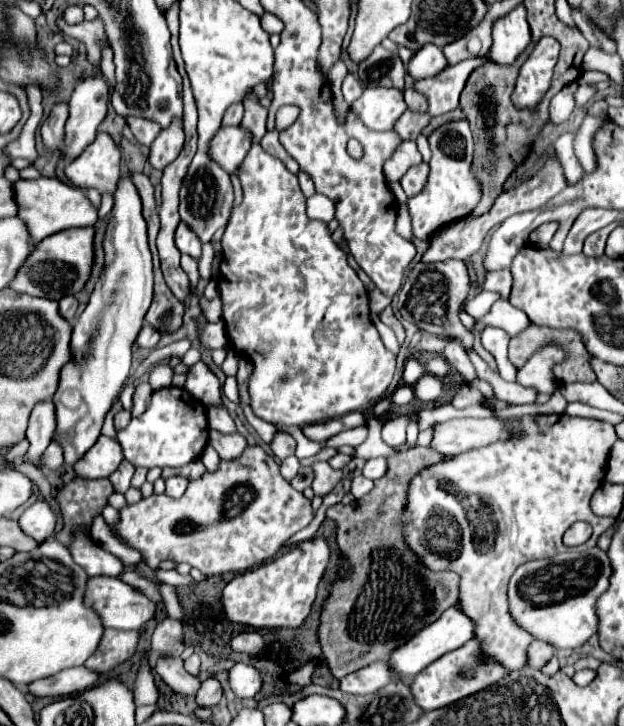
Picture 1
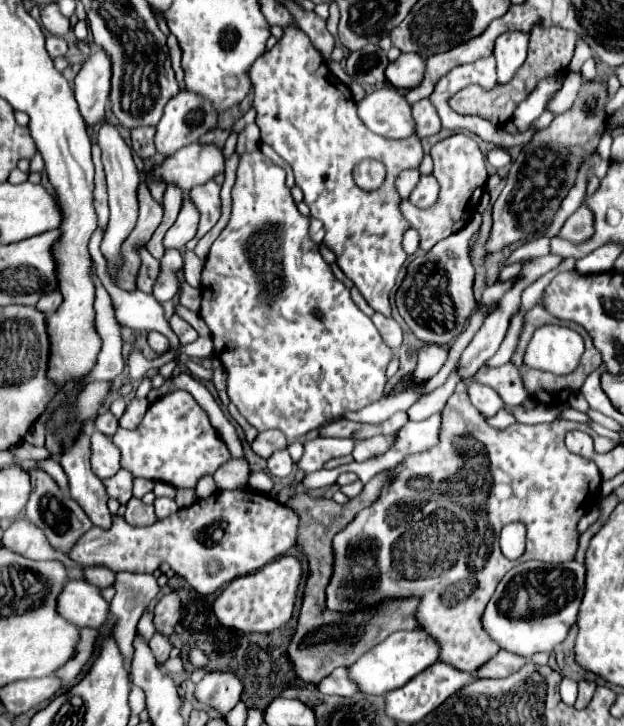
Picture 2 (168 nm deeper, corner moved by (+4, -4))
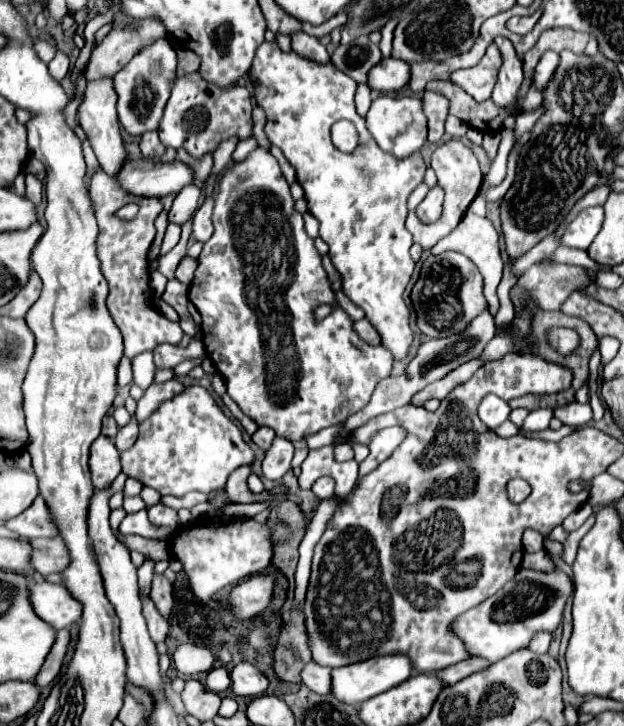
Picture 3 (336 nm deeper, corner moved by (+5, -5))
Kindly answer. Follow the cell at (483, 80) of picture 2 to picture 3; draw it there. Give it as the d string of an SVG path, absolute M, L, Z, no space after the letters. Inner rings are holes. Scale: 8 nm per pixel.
M491 44L477 66L467 68L467 70L457 70L451 74L449 80L453 84L461 86L473 98L487 100L487 98L491 98L491 92L493 92L493 86L497 80L499 62L501 62L501 54L499 54L497 46Z

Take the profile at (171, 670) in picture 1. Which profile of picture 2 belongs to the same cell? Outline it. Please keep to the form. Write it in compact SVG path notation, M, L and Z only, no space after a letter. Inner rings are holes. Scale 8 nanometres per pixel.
M156 631L156 633L152 635L152 639L150 639L150 649L152 649L156 661L162 665L162 663L168 659L168 655L170 655L172 645L170 645L170 639L168 639L166 635L162 635L162 633Z

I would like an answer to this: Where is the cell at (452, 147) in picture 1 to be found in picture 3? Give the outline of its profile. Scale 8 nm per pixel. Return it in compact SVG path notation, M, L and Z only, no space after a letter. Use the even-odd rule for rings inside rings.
M451 138L447 142L443 142L441 146L435 148L435 152L431 154L431 168L437 174L437 182L439 186L445 190L445 202L443 202L443 214L437 222L433 224L423 224L417 217L415 211L410 211L406 219L406 228L413 234L413 242L421 244L423 250L431 250L441 238L445 238L447 234L451 234L455 230L455 226L461 222L463 214L467 212L469 204L475 200L481 182L483 182L483 174L479 170L479 162L473 156L473 152L457 138Z

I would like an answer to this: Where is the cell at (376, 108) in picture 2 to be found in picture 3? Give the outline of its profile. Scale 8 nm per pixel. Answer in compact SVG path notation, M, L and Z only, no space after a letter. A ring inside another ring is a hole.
M383 94L373 100L365 120L367 120L367 130L371 132L373 140L379 144L379 148L397 158L405 158L405 156L413 154L427 140L427 118L421 110L421 100L415 96L391 98L391 96Z

